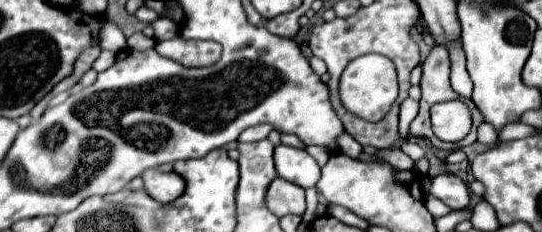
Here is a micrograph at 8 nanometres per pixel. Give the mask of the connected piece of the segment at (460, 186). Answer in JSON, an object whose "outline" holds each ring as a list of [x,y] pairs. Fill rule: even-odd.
{"outline":[[[443,173],[443,175],[431,177],[431,187],[427,193],[441,199],[445,205],[449,205],[453,209],[465,209],[469,205],[469,197],[471,197],[467,185],[453,173]]]}

